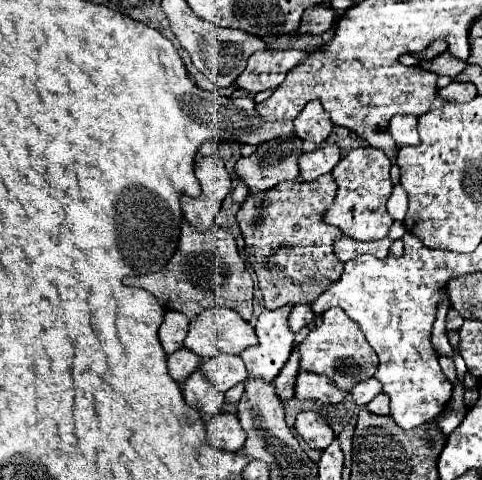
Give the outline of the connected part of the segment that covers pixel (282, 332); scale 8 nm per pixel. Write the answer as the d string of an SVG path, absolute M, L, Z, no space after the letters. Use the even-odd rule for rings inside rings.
M283 306L277 310L263 310L257 318L255 332L259 344L247 348L241 358L247 366L247 378L259 376L271 382L285 362L289 360L295 344L295 336L287 328L287 314L291 306Z

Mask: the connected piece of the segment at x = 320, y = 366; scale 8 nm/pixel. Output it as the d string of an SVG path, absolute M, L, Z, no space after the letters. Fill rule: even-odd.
M331 308L323 312L321 326L313 328L303 342L297 344L299 352L299 366L301 370L315 372L319 376L327 376L335 388L339 390L351 390L355 384L373 378L375 368L379 364L377 354L373 348L369 348L359 324L351 320L341 308Z

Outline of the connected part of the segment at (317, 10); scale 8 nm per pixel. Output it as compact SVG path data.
M325 4L315 6L303 16L303 20L301 20L301 24L299 24L295 34L297 36L307 36L307 34L321 36L331 28L333 18L335 18L335 10L331 6L325 6Z

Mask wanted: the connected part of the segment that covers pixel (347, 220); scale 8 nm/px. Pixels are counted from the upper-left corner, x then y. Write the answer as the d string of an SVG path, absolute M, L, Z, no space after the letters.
M357 148L351 150L333 168L333 178L337 182L337 196L333 208L325 214L325 222L341 228L341 232L359 242L381 240L389 234L393 218L387 212L387 200L391 196L393 184L389 180L389 158L377 148Z

